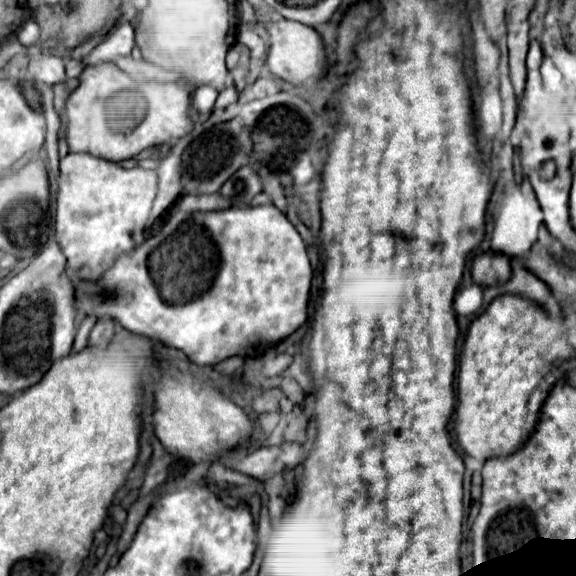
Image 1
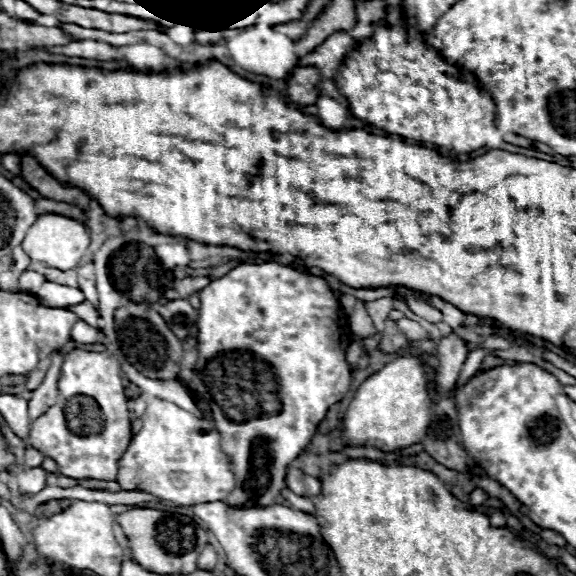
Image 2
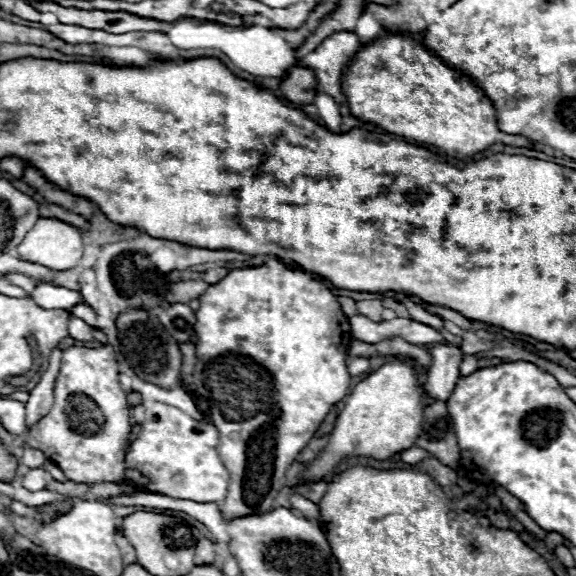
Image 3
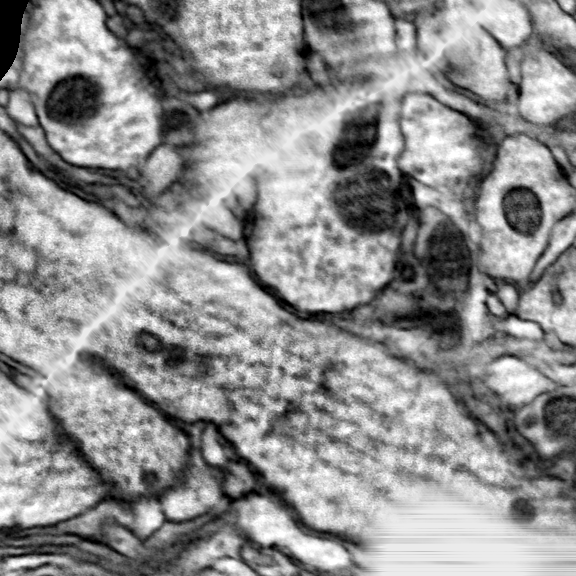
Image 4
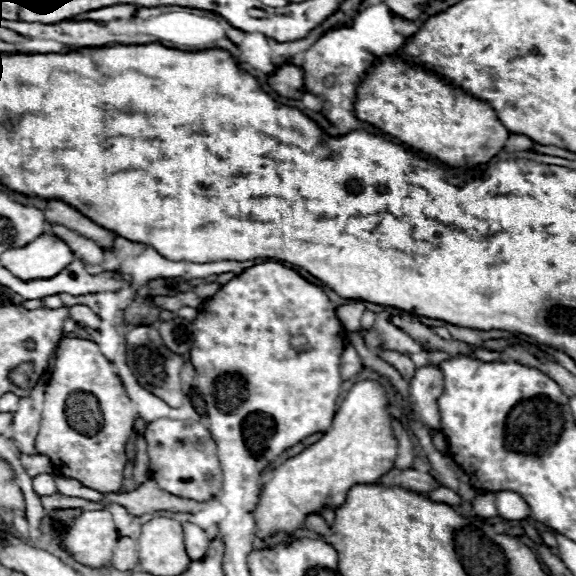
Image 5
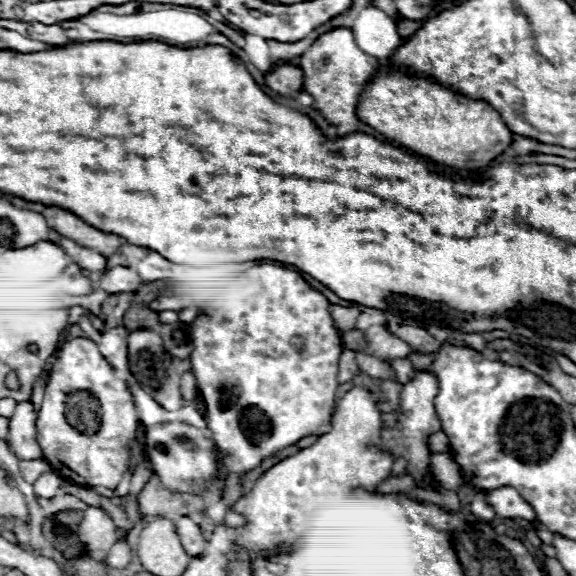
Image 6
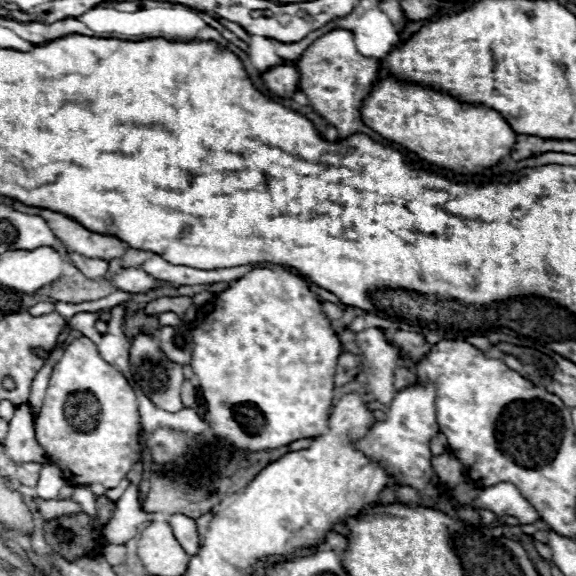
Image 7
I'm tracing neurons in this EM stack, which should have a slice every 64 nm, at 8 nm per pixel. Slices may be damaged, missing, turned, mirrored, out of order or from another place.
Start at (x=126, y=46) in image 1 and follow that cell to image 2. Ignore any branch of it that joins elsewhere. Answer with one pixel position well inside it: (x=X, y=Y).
(x=16, y=411)

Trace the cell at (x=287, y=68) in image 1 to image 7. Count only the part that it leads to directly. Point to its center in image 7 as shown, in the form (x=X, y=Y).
(x=27, y=271)

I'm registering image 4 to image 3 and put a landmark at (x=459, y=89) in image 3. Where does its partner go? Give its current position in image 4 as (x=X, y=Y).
(x=79, y=435)

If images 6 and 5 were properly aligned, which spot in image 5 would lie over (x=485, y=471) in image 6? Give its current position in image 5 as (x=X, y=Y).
(x=485, y=471)

